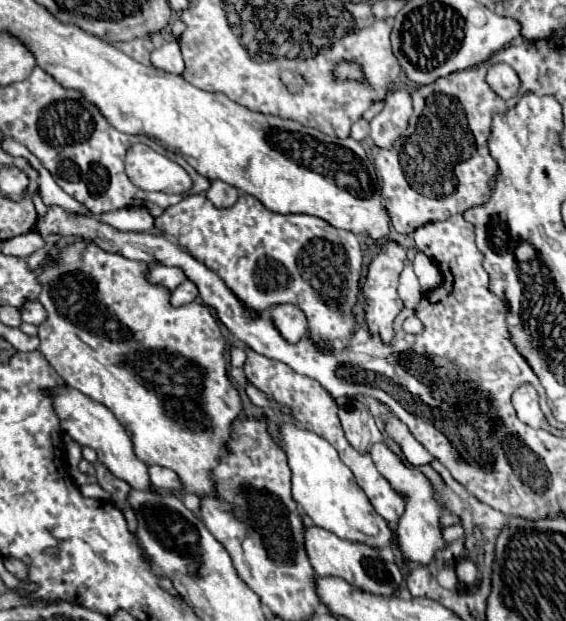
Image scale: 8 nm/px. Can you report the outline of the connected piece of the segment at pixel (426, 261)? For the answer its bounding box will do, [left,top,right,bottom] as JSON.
[413,253,443,293]

